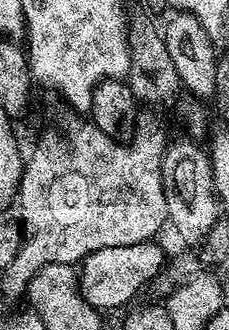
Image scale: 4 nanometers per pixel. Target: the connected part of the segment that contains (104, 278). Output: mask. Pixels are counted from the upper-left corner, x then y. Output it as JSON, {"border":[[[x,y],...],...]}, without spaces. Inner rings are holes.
{"border":[[[157,241],[133,243],[132,246],[104,247],[85,257],[78,270],[80,292],[97,310],[106,312],[130,301],[145,285],[153,283],[166,261]]]}

